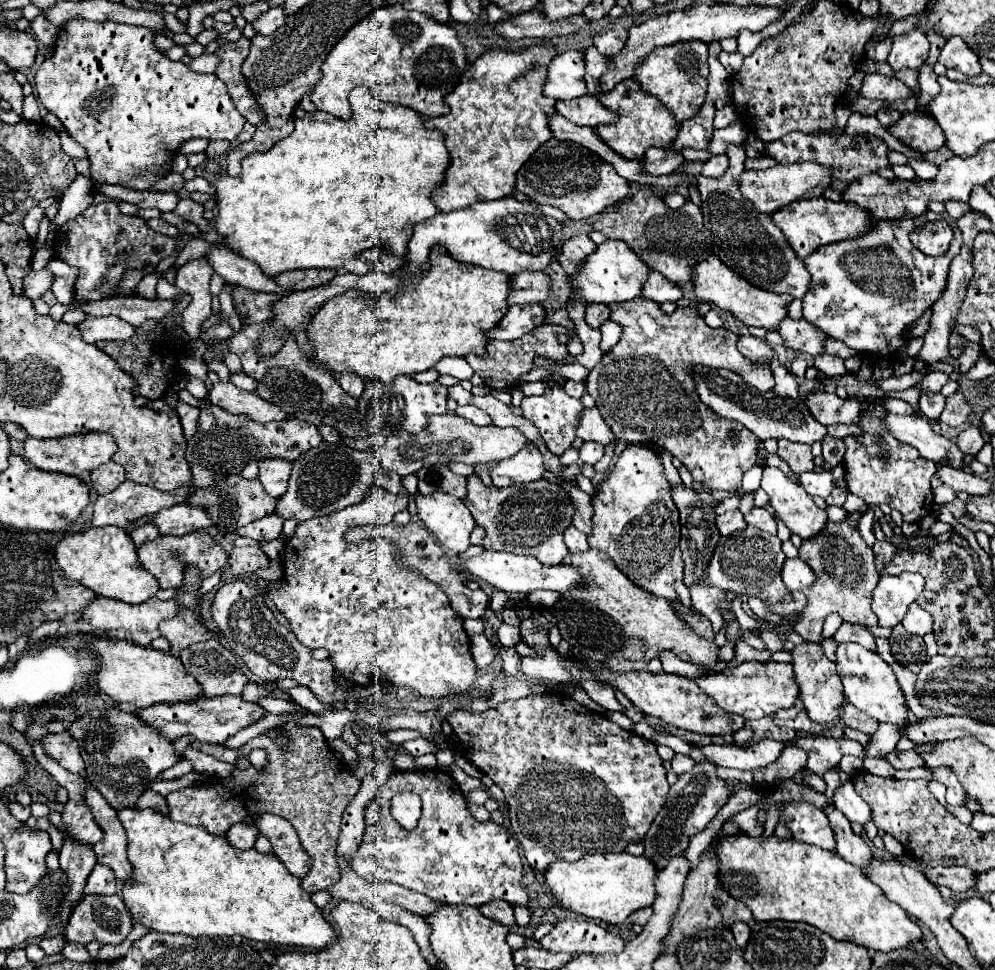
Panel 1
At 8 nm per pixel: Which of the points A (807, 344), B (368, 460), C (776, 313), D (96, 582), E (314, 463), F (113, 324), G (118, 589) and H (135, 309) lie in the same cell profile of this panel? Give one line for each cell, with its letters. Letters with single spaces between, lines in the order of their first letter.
A
B E
C
D G
F
H

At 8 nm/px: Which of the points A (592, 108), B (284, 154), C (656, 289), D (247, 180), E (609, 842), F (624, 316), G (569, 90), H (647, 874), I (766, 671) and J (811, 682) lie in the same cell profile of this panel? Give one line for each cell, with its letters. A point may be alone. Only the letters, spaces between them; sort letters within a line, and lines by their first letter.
A
B D
C
E
F
G
H
I
J

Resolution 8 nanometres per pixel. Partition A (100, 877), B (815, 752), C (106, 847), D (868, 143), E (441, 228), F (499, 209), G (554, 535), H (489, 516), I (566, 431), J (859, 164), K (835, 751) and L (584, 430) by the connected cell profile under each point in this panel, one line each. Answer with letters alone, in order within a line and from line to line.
A
B K
C
D J
E F
G H
I
L

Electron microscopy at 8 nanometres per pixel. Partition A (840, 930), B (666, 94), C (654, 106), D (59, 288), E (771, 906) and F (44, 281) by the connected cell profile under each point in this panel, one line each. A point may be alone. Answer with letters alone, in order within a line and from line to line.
A E
B
C
D
F

